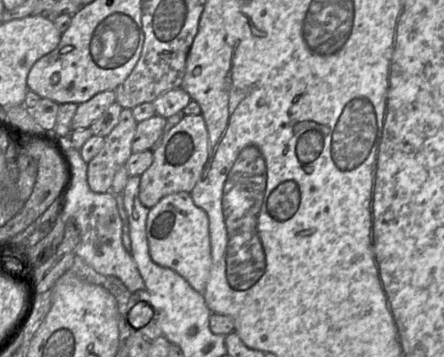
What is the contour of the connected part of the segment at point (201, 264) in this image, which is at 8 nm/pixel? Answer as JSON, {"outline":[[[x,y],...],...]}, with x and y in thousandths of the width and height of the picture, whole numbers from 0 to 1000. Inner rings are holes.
{"outline":[[[428,541],[383,543],[338,583],[329,613],[329,658],[340,725],[365,748],[387,754],[439,815],[457,821],[477,745],[471,611],[437,569]]]}

